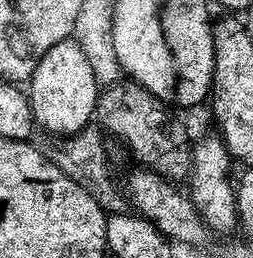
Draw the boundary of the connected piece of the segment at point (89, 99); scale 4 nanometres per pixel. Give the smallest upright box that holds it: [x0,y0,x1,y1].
[28,37,99,136]

